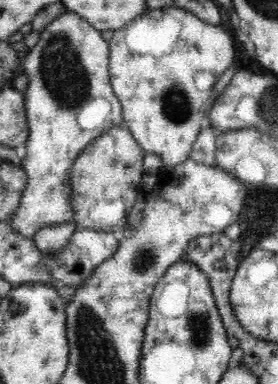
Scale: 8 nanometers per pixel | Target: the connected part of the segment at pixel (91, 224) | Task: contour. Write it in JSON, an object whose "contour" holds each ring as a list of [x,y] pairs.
{"contour":[[[126,124],[105,129],[96,140],[92,140],[77,155],[69,173],[71,187],[71,209],[78,227],[90,228],[93,231],[114,232],[112,225],[96,221],[94,213],[100,201],[122,199],[126,216],[136,201],[136,194],[141,191],[142,178],[146,174],[142,168],[145,151],[138,144]]]}

